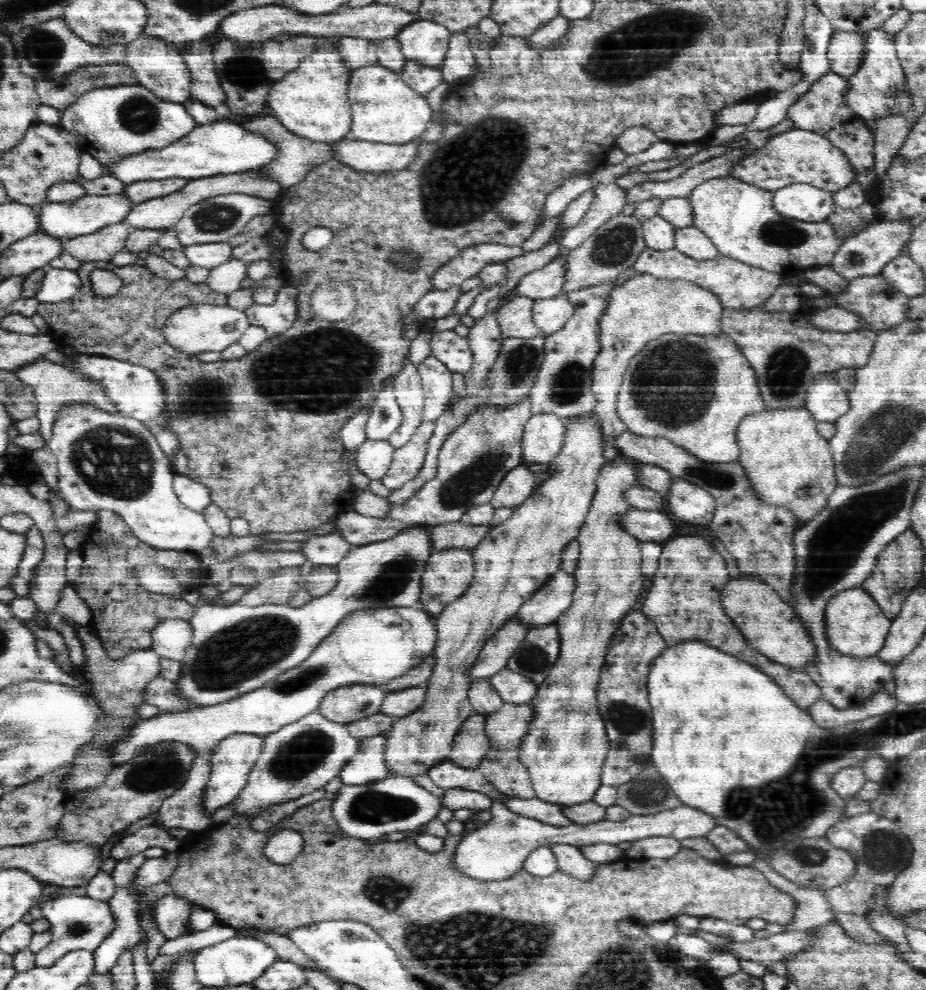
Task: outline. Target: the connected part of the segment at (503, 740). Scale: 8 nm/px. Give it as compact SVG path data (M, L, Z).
M504 703L500 710L486 717L485 733L492 743L492 749L500 751L512 740L521 741L535 718L535 709L529 703Z

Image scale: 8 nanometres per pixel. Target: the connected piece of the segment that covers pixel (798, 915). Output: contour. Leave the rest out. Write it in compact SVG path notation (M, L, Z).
M756 859L752 866L764 874L768 883L781 892L788 894L796 901L796 908L794 908L794 918L792 924L786 924L785 930L801 931L834 922L836 912L832 910L832 905L828 903L824 890L812 890L804 888L787 880L776 872L766 861L763 859Z

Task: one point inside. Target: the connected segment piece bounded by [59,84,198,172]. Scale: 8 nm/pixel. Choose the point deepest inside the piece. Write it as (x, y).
(111, 122)

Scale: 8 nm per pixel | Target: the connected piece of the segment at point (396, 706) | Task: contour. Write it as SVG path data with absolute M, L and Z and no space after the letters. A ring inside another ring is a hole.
M424 686L410 687L404 690L387 692L383 700L382 712L388 716L403 717L416 712L427 698Z

